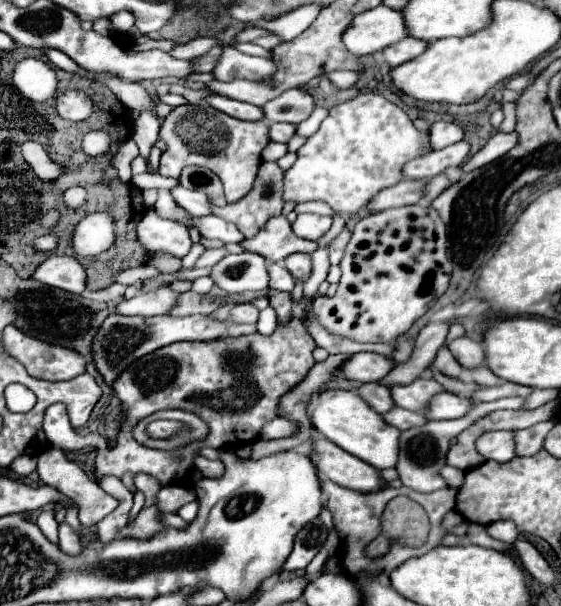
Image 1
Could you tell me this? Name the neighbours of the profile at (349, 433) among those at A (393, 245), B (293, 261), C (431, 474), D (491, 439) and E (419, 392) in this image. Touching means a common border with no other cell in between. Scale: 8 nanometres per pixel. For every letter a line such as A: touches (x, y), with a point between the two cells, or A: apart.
A: apart
B: apart
C: touches (398, 445)
D: apart
E: apart

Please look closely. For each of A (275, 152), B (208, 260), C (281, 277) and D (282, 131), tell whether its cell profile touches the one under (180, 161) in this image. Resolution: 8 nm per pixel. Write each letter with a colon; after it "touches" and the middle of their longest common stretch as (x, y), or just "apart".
A: touches (261, 151)
B: apart
C: apart
D: touches (267, 132)

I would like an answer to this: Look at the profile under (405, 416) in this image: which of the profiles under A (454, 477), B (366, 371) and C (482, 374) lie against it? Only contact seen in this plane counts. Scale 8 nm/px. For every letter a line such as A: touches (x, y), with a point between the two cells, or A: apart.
A: apart
B: apart
C: apart

